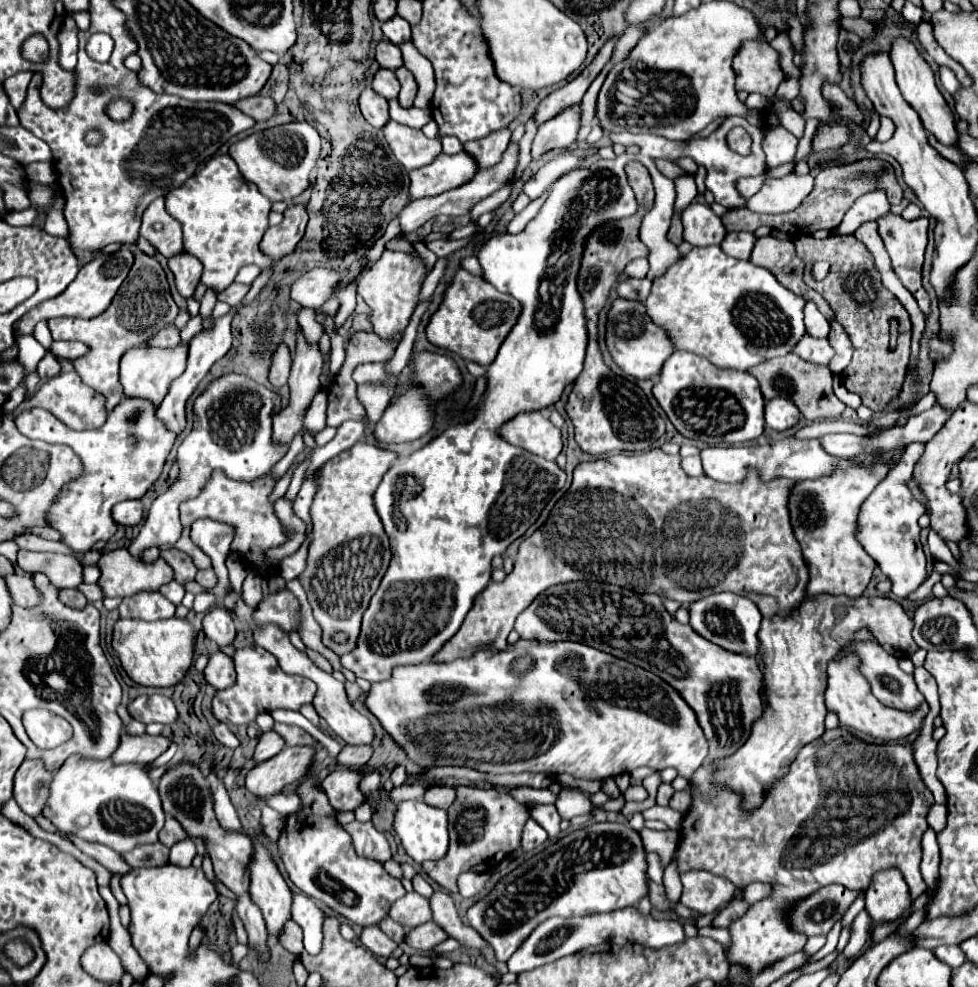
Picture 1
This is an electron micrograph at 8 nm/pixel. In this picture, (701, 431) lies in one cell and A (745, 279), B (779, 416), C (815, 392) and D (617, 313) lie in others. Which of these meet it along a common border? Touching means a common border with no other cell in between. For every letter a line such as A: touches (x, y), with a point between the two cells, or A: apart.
A: touches (711, 362)
B: touches (764, 416)
C: touches (758, 384)
D: touches (663, 364)

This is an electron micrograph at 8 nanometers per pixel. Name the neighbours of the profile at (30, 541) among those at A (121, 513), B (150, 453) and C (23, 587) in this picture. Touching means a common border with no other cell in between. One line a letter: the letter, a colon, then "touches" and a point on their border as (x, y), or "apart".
A: apart
B: touches (71, 548)
C: apart

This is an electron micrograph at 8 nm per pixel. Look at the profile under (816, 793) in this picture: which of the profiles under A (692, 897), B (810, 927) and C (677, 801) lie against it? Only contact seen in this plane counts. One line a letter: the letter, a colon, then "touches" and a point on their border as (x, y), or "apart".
A: touches (713, 873)
B: touches (807, 897)
C: touches (691, 802)

